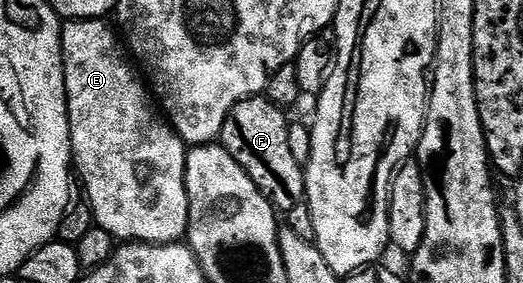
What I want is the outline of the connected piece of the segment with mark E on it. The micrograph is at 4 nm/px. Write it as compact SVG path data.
M70 19L62 26L62 70L66 80L72 165L77 176L79 173L86 184L86 197L90 200L90 209L94 212L95 219L98 220L95 221L97 228L108 231L111 237L122 243L172 245L185 238L188 227L188 146L156 108L151 90L144 84L135 66L122 58L122 53L118 50L119 38L115 30L110 30L106 23L102 19Z

